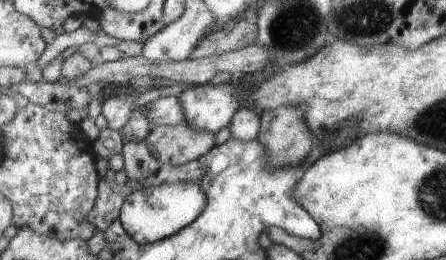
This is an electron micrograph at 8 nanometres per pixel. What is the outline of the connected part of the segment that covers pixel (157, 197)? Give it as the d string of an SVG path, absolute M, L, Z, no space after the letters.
M177 181L173 185L161 187L139 186L135 193L124 196L127 201L121 207L121 225L127 233L140 244L151 244L161 241L191 225L203 213L207 205L207 193L202 185L195 181Z

